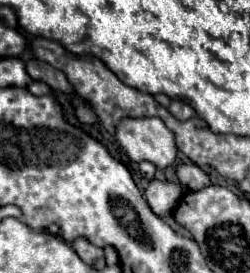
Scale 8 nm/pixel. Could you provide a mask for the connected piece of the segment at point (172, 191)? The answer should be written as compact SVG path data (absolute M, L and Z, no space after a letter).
M151 179L145 189L145 199L147 199L149 207L155 211L155 215L159 215L159 217L171 215L173 209L177 207L181 195L183 195L183 187L179 183L161 181L161 179Z

